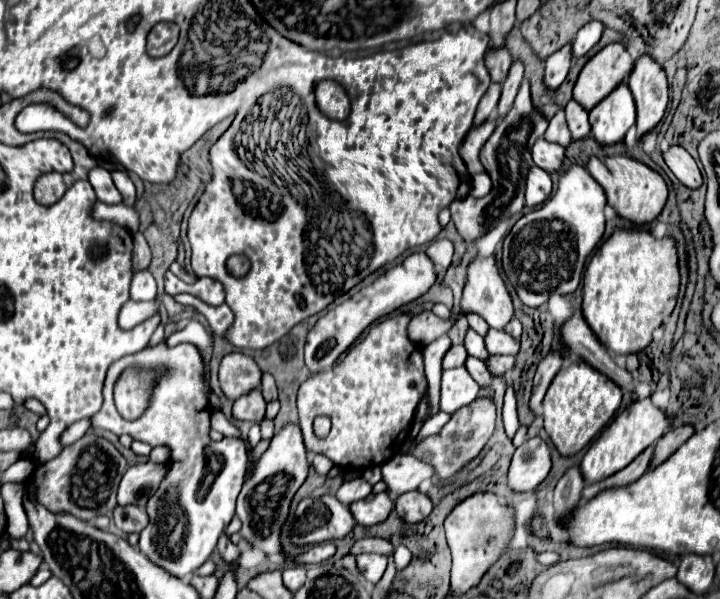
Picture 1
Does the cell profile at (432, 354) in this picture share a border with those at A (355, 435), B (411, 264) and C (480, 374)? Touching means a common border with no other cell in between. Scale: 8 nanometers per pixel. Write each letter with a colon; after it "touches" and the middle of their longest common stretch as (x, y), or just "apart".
A: touches (423, 368)
B: apart
C: apart

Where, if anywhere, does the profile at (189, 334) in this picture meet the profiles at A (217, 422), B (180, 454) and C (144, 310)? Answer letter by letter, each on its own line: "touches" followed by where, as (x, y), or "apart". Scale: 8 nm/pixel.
A: apart
B: touches (195, 347)
C: apart

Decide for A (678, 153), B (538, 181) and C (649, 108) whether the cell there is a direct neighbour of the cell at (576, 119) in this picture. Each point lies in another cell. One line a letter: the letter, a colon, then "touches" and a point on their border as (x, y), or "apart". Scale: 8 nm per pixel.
A: apart
B: apart
C: apart

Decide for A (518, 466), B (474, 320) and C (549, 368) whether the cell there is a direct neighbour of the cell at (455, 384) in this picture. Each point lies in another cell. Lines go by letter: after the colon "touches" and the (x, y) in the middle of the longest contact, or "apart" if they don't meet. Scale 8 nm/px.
A: apart
B: apart
C: apart

